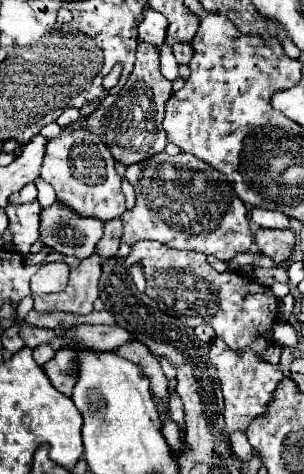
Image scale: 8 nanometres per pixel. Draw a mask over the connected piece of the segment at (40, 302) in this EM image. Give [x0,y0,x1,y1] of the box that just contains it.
[33,255,101,313]

